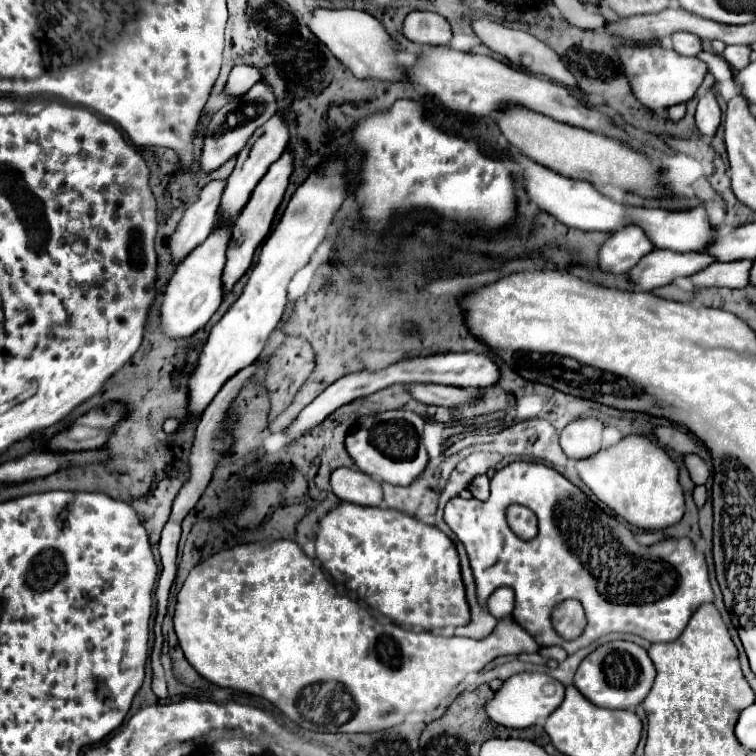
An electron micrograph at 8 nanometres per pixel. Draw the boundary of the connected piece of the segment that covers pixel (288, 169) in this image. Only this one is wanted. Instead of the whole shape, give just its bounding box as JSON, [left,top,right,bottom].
[222,149,292,295]

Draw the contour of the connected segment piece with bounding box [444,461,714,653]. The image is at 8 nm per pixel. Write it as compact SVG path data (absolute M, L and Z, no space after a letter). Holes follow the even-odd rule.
M516 461L504 467L502 471L498 471L492 477L490 499L486 503L478 499L466 501L462 497L454 497L444 507L444 519L466 547L470 567L476 579L480 605L486 605L488 595L496 587L502 587L502 585L512 587L516 593L514 619L536 639L540 647L560 645L566 649L566 653L576 653L578 649L590 645L598 637L616 633L616 631L640 635L648 639L650 643L674 641L680 637L680 633L688 625L692 613L700 605L714 601L704 555L696 551L694 543L688 537L664 539L652 547L642 547L634 541L634 535L624 523L606 515L602 509L596 509L596 505L576 485L572 485L552 467L546 467L542 463ZM510 503L524 505L536 513L538 535L534 539L522 541L510 531L506 517L504 517L504 509ZM570 597L582 603L586 611L586 619L588 619L584 633L574 641L560 639L550 625L550 613L554 605Z

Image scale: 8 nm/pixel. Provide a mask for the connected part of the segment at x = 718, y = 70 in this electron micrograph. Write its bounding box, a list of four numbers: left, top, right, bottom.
[700,51,734,83]

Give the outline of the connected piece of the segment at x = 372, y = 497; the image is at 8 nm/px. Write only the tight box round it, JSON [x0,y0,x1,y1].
[330,469,382,507]

